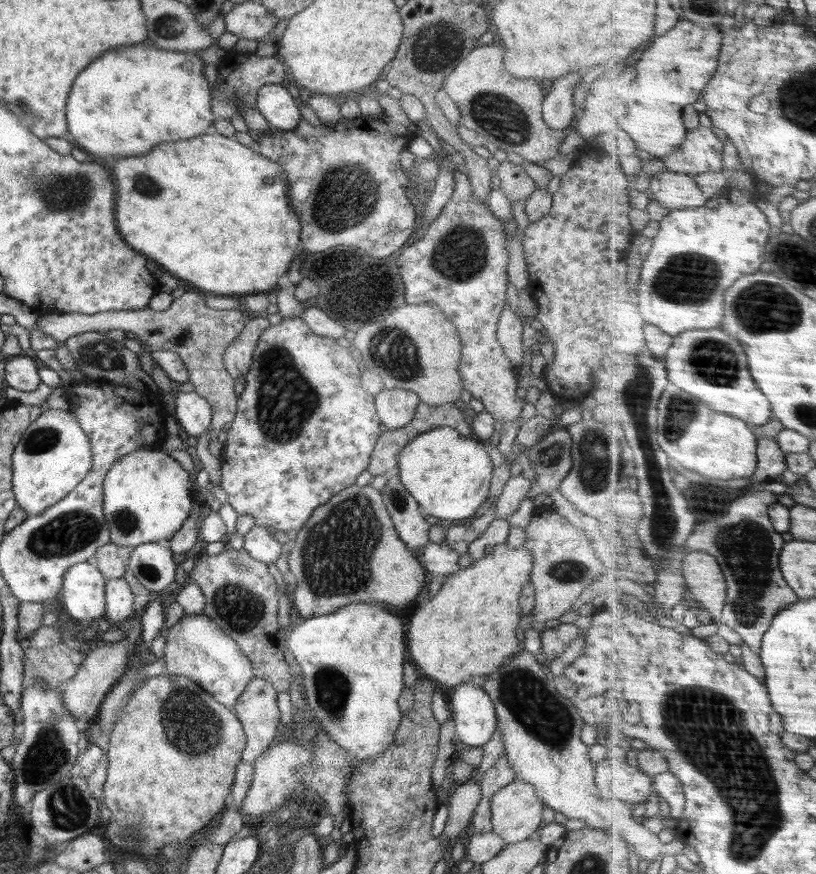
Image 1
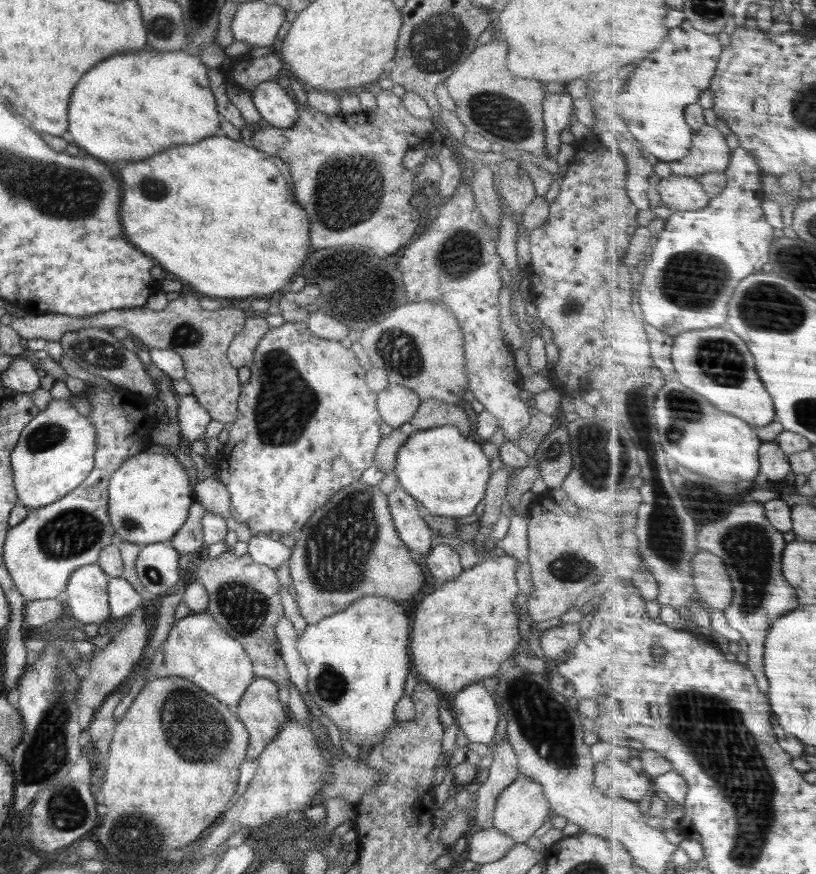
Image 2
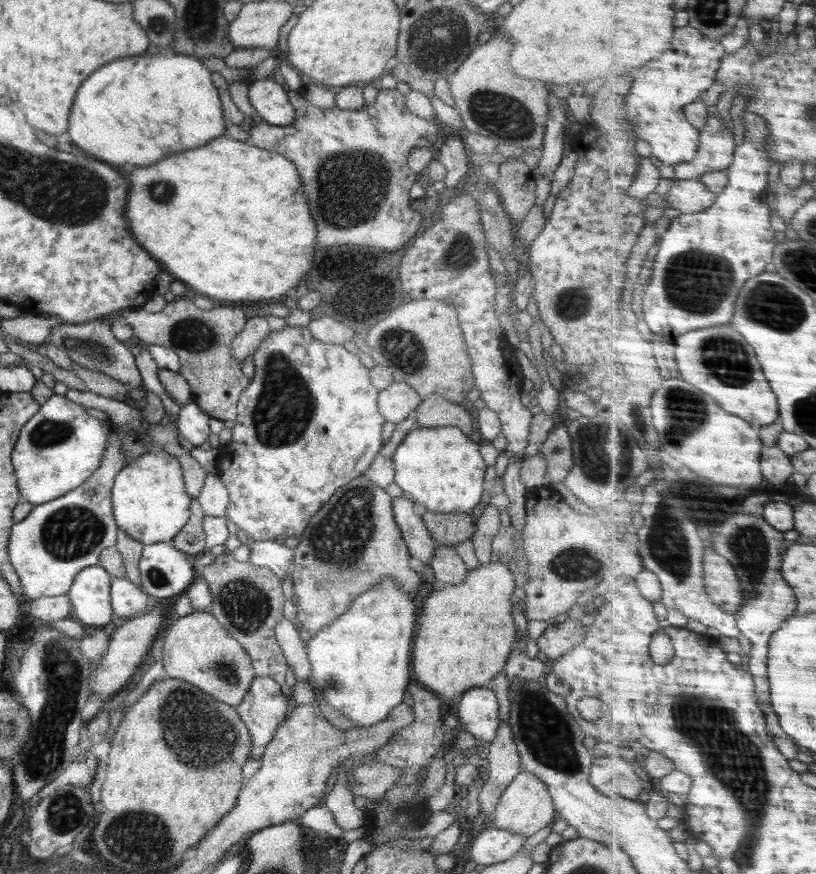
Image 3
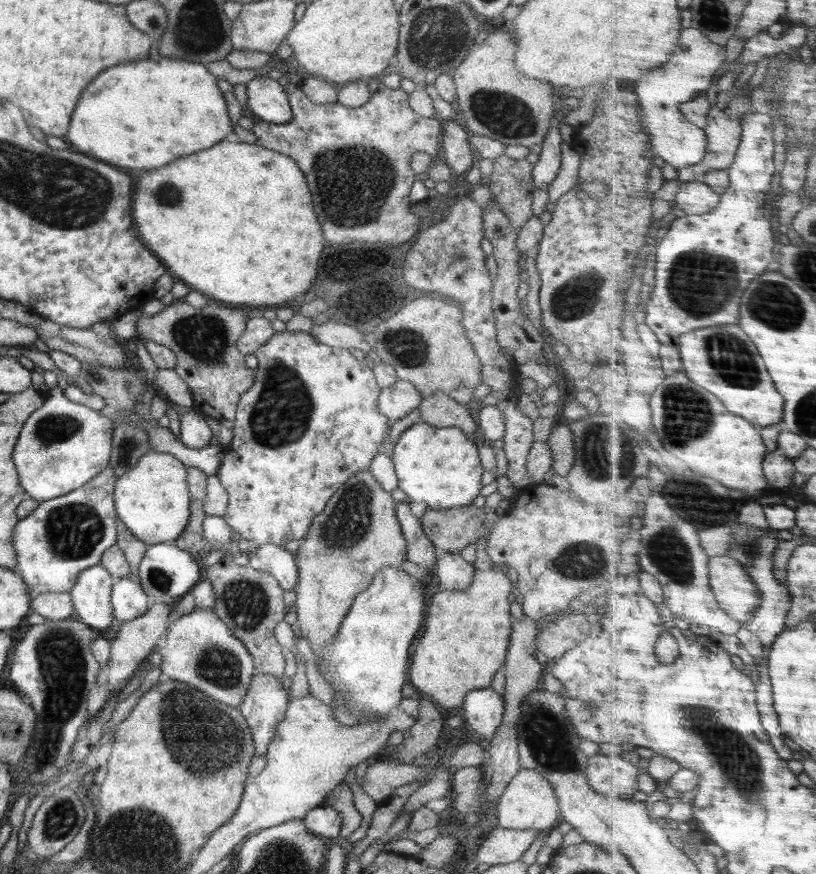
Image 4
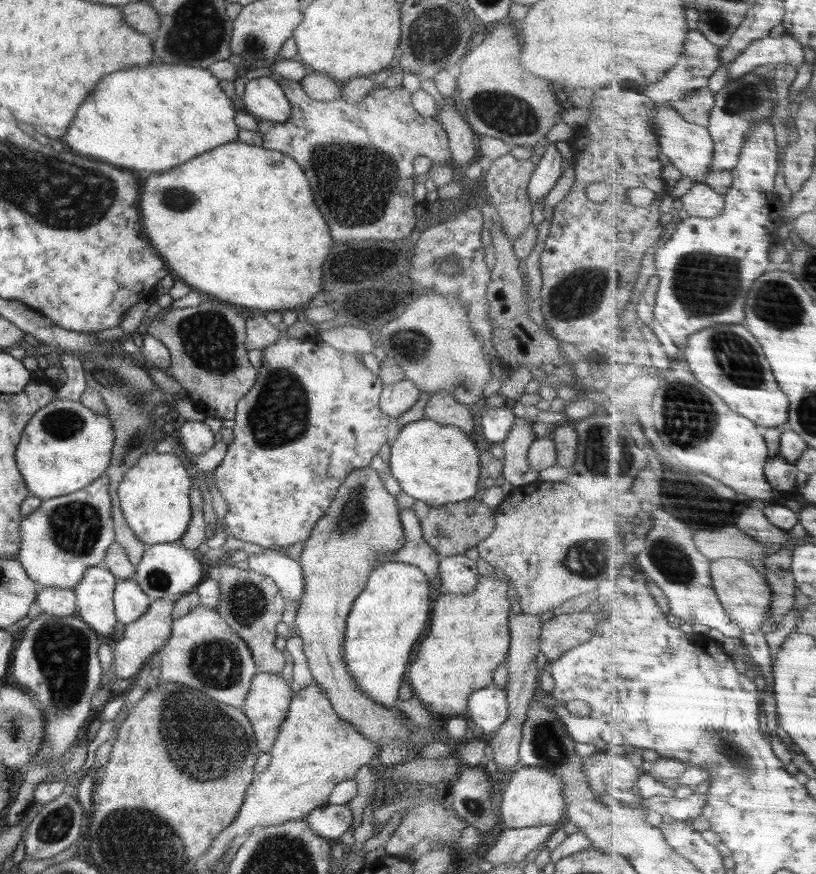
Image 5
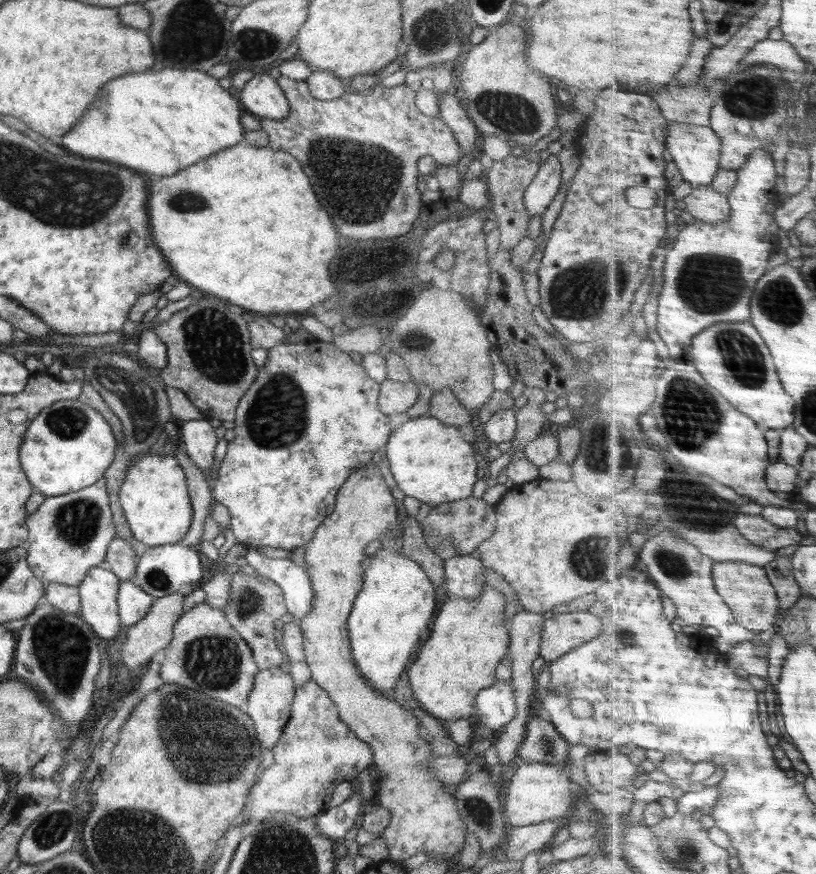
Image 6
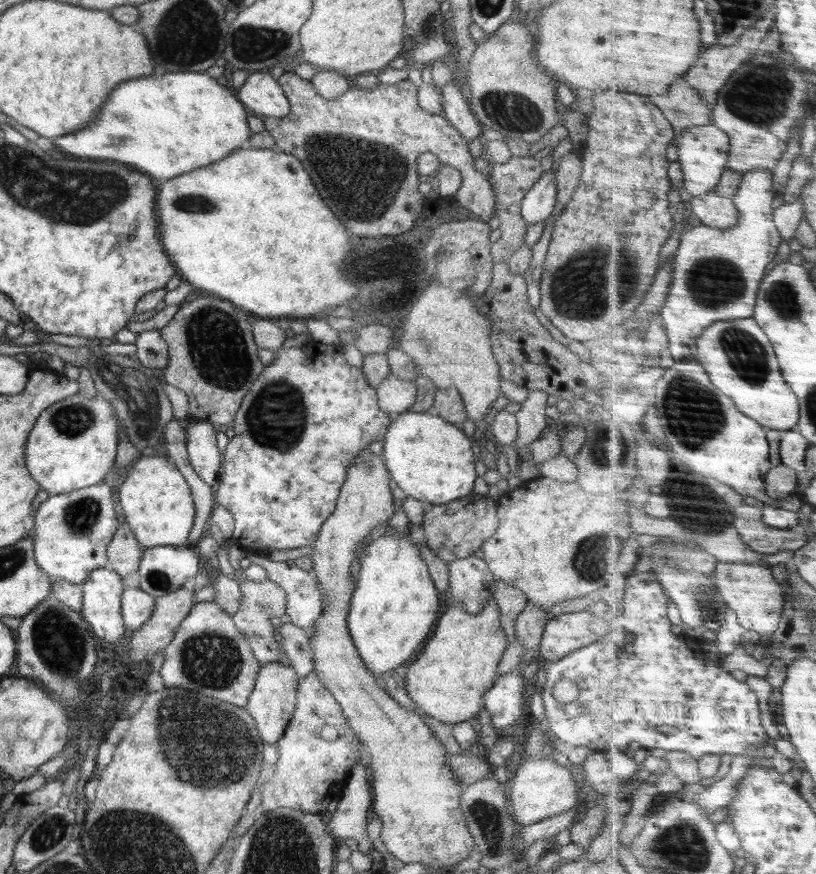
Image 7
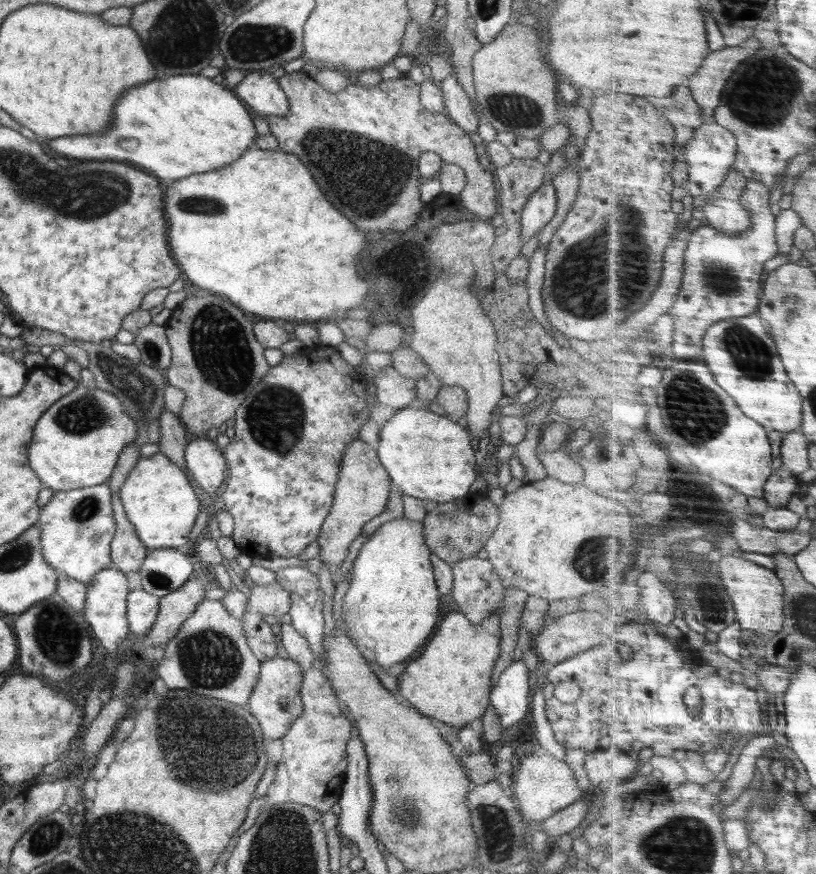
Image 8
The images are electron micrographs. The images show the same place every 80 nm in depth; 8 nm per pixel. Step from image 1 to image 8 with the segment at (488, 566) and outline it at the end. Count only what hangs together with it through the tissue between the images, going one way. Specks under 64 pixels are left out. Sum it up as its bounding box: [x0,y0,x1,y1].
[398,611,501,728]

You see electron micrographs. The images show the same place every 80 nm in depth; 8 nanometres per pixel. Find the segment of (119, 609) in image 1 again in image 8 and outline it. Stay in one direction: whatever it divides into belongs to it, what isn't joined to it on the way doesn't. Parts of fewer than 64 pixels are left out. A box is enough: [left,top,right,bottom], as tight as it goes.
[127,589,159,639]

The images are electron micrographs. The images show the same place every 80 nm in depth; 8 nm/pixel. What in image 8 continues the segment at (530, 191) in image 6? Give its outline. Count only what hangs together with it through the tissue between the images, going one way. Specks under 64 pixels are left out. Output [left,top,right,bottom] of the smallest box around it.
[521,182,557,241]

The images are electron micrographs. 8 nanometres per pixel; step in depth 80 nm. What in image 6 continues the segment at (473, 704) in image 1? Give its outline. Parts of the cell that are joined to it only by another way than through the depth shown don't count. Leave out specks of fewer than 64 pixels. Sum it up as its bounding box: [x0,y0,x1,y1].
[474,679,516,733]

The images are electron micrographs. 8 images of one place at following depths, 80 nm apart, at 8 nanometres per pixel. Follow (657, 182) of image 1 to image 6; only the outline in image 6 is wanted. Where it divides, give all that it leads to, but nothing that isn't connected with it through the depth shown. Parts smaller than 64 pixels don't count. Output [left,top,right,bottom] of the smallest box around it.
[684,185,733,222]

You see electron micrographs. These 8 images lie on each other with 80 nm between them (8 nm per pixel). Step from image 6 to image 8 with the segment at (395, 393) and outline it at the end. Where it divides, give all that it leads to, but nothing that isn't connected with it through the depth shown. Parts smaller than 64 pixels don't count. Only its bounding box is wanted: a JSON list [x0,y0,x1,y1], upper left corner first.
[373,365,416,411]

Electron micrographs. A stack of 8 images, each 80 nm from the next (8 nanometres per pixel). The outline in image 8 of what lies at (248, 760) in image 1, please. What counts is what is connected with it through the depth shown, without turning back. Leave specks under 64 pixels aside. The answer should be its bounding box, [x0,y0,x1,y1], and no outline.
[247,658,303,742]

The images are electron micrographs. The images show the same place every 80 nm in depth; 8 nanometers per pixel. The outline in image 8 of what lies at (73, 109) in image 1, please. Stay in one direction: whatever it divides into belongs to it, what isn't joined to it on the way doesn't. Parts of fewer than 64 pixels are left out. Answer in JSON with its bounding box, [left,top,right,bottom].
[48,75,258,186]

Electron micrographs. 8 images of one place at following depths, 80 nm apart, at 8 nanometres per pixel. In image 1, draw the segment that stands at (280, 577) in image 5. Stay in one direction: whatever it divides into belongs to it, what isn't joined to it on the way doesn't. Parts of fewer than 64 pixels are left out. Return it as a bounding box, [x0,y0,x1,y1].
[244,525,282,566]

